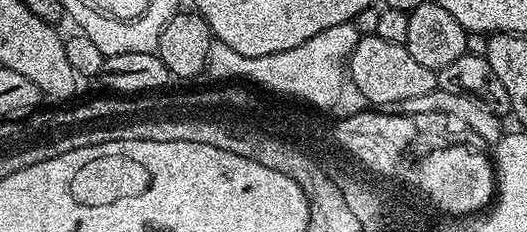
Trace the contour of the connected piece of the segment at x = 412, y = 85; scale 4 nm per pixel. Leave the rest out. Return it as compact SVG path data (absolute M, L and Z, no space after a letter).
M375 33L360 37L347 59L345 70L350 85L352 82L356 92L367 101L364 103L375 108L391 108L405 100L413 100L413 96L425 96L425 92L437 88L436 71L425 68L425 64L417 64L417 60L409 56L406 45L390 43Z

